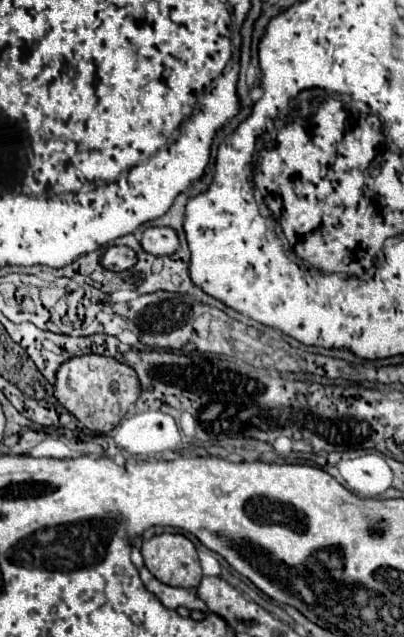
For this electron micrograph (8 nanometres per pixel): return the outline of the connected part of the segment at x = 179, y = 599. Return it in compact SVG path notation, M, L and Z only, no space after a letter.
M146 567L140 569L140 577L142 577L142 583L146 585L146 589L150 593L154 593L162 601L162 605L168 609L178 609L178 607L188 607L190 611L194 611L194 609L206 611L208 609L208 607L204 607L204 601L196 595L196 589L182 589L182 587L164 585Z

